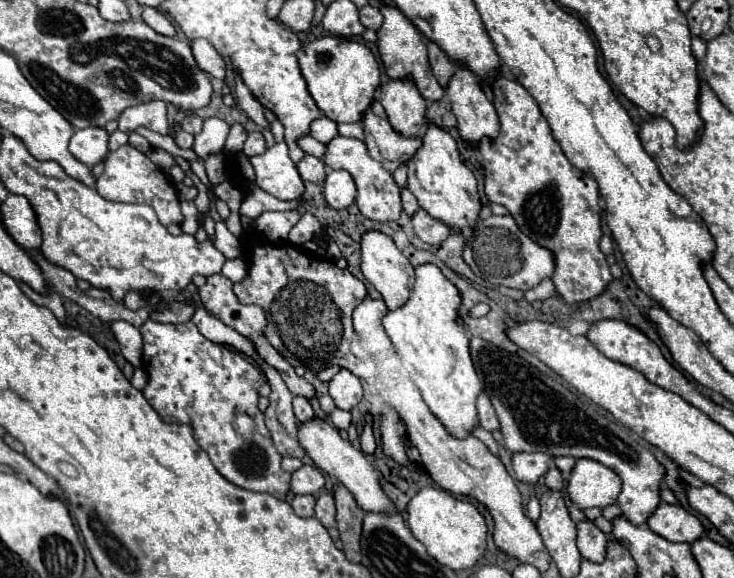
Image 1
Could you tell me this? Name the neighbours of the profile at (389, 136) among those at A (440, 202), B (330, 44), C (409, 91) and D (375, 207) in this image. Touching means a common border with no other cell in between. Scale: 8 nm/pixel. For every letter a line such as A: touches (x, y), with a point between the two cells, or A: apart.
A: touches (415, 152)
B: touches (363, 114)
C: touches (400, 132)
D: touches (375, 158)

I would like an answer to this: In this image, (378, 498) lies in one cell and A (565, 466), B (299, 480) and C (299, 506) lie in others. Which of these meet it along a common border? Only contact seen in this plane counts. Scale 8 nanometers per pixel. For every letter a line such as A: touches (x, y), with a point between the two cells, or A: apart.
A: apart
B: touches (320, 468)
C: apart

